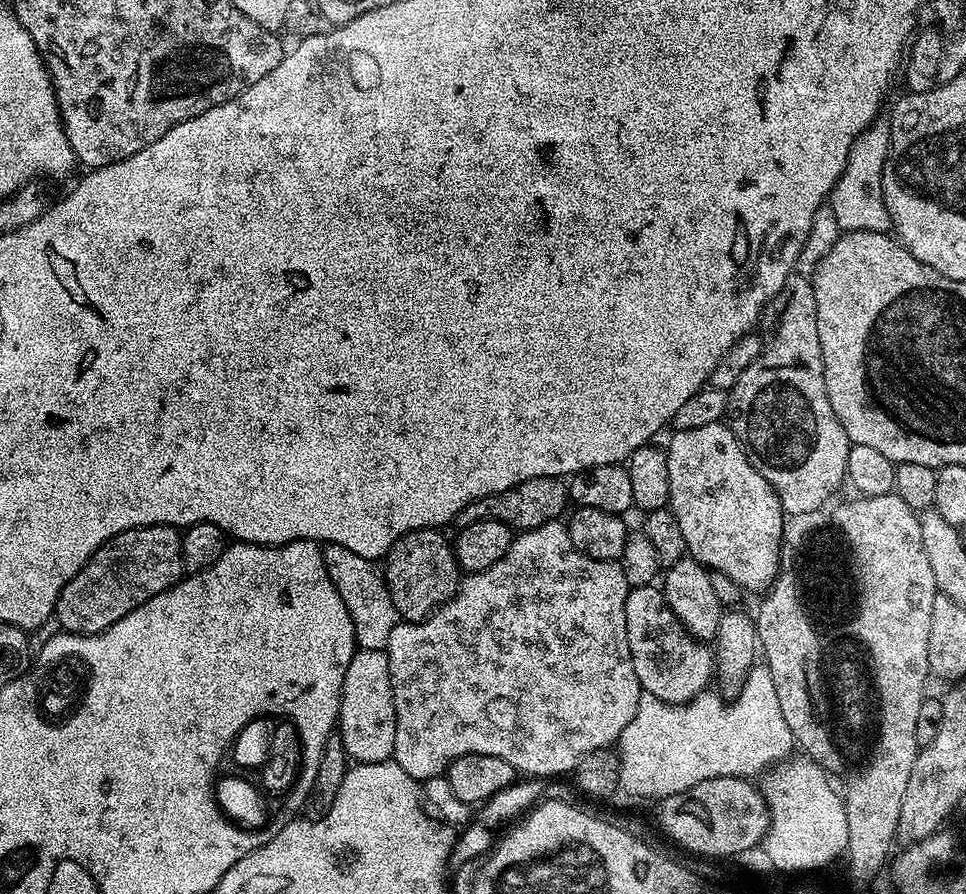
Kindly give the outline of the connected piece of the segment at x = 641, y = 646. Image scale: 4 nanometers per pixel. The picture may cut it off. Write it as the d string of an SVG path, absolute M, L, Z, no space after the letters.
M655 583L629 587L626 598L626 638L630 642L630 658L641 689L659 700L683 702L693 700L714 680L714 652L705 641L696 639L684 629L670 610L668 599Z

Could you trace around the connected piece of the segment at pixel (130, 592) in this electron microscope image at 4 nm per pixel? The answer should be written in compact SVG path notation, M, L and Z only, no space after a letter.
M170 524L131 528L110 538L66 582L56 603L55 623L79 636L104 632L154 594L174 586L185 575L180 538L181 533Z

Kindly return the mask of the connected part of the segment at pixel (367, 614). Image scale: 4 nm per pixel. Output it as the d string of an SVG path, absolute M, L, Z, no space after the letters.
M341 544L327 545L323 553L330 582L338 590L342 602L346 602L346 610L350 610L357 645L366 650L385 651L398 617L394 602L390 598L390 590L384 583L381 565L377 561L362 558L362 554L354 554L354 550L346 550L346 546Z

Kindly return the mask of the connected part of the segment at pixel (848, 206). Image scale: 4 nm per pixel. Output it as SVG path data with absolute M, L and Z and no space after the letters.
M884 118L873 120L872 125L857 136L850 146L846 166L838 182L832 187L830 207L838 226L844 232L882 232L890 228L888 211L882 198L882 170L888 161L888 147L892 133L889 121Z

